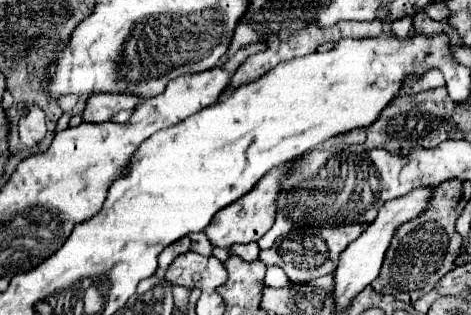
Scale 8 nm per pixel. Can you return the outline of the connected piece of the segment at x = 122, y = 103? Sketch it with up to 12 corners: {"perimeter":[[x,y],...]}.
{"perimeter":[[98,93],[82,113],[88,123],[110,121],[122,109],[134,109],[138,97]]}

